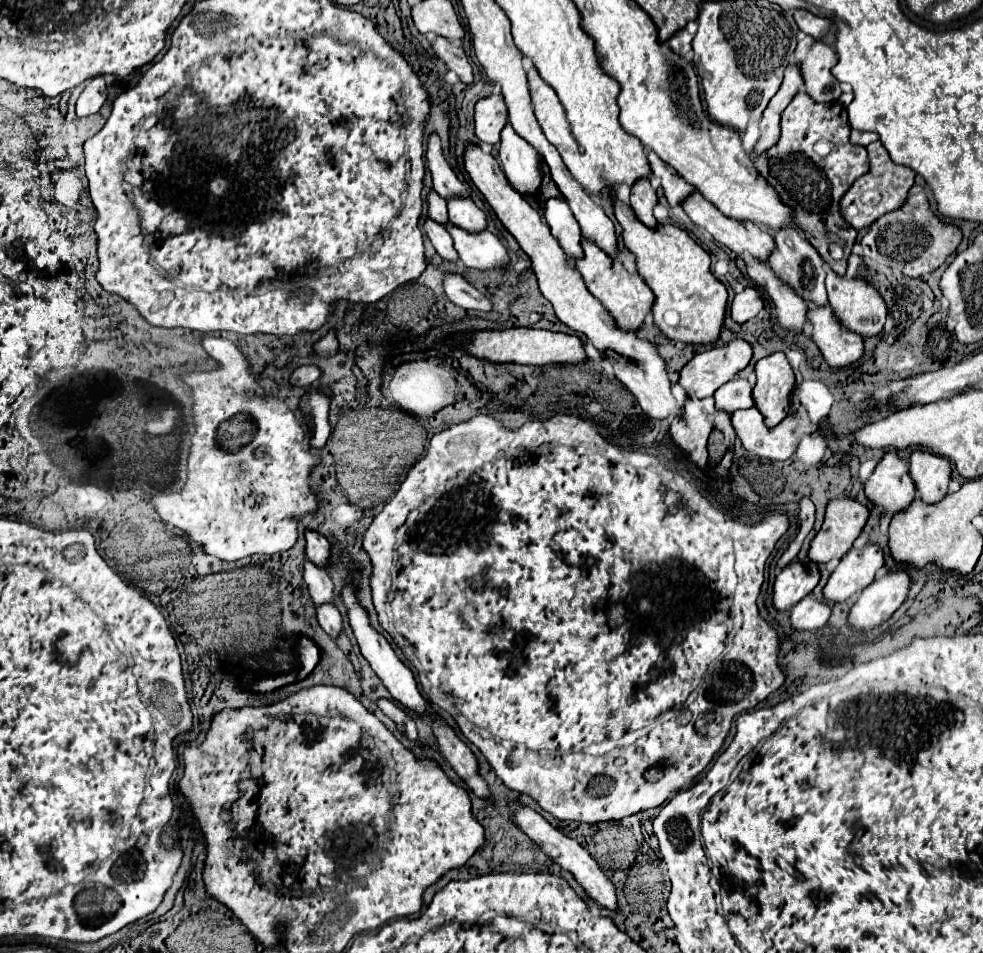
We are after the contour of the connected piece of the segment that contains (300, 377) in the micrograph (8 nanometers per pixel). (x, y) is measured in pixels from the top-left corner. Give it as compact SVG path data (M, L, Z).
M299 366L291 372L289 382L293 386L309 386L319 378L319 374L321 374L321 370L317 366Z

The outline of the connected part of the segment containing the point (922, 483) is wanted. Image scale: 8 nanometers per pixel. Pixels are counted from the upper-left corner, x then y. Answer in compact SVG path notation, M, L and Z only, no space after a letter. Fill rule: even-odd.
M915 450L909 460L909 476L915 482L919 500L925 504L941 502L941 496L947 494L951 480L953 468L949 466L949 462L925 450Z

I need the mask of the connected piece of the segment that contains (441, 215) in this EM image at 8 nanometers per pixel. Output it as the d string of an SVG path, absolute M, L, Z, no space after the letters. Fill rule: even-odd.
M431 188L427 194L427 204L429 204L429 216L441 224L447 222L447 202Z

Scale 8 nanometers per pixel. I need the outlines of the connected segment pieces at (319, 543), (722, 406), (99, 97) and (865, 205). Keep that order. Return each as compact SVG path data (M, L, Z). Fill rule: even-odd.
M305 528L305 540L307 540L307 548L305 548L307 558L313 560L317 566L325 566L329 556L331 556L329 540L323 534L319 534L319 532L311 530L311 528Z
M743 378L729 380L715 392L715 408L723 412L735 412L739 408L749 408L753 406L751 398L751 386Z
M95 76L85 86L85 90L81 92L81 96L77 100L77 116L91 116L91 114L99 112L99 108L103 106L105 100L107 100L105 80L101 76Z
M873 142L867 146L869 162L869 171L865 176L861 176L857 182L853 182L853 186L845 192L845 196L841 198L841 216L855 228L855 230L861 230L865 226L871 226L877 218L881 218L883 214L887 212L893 212L897 210L905 198L907 198L907 192L909 188L913 186L915 182L915 172L907 166L899 166L895 164L887 150L883 148L881 142Z

